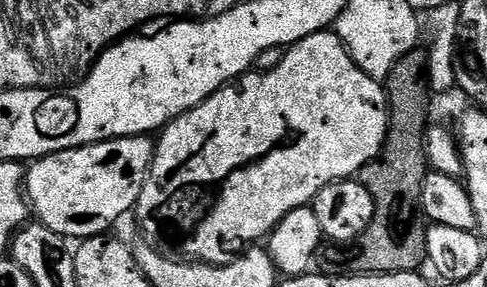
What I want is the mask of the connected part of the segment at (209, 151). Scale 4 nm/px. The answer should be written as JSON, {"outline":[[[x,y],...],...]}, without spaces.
{"outline":[[[333,32],[313,34],[289,47],[283,53],[280,64],[275,70],[243,74],[240,80],[222,87],[208,100],[204,100],[188,112],[179,114],[174,121],[164,127],[160,134],[162,139],[157,139],[156,142],[154,163],[150,165],[150,177],[146,179],[138,197],[136,207],[138,222],[146,229],[148,237],[158,237],[162,242],[171,242],[182,253],[179,255],[190,260],[206,262],[210,266],[226,266],[243,253],[242,242],[254,244],[257,243],[254,242],[257,238],[265,239],[288,212],[301,206],[310,206],[314,197],[328,184],[353,179],[368,163],[373,162],[382,153],[382,146],[386,142],[386,128],[389,125],[390,115],[383,83],[379,79],[368,76],[355,64],[346,50],[346,45],[338,39],[337,34]]]}

